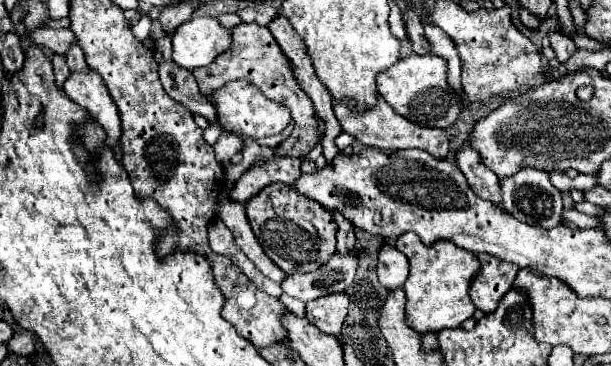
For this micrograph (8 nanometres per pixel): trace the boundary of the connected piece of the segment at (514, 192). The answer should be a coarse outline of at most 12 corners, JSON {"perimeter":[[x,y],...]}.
{"perimeter":[[526,167],[502,185],[502,205],[518,221],[560,223],[562,195],[548,173]]}

